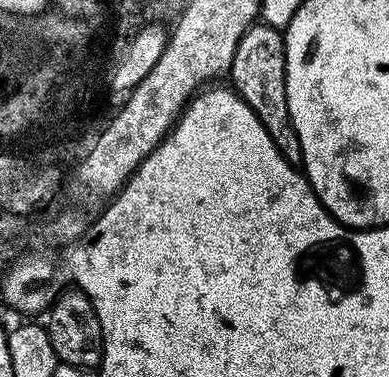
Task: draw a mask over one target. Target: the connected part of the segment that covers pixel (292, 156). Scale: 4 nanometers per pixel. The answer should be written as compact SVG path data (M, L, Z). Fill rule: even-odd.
M256 21L240 37L228 72L229 86L260 117L264 129L268 129L268 137L280 149L280 153L289 163L298 165L302 161L300 137L296 137L296 129L288 113L288 89L286 88L286 40L283 32L277 27Z

